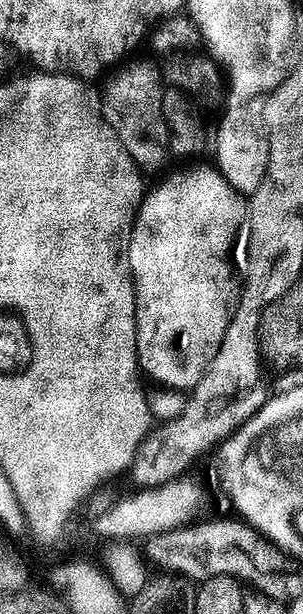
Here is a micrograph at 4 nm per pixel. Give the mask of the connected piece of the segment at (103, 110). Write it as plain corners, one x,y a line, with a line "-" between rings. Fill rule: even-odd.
148,59
127,63
117,66
103,80
104,92
100,95
100,103
98,99
98,110
110,125
110,129
116,131
120,144
141,172
149,173
148,171
158,170
167,159
170,159
167,147
168,127
160,113
166,87
162,82
161,68
157,64
155,67

